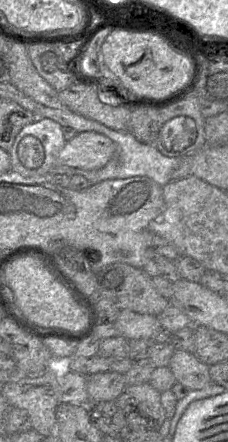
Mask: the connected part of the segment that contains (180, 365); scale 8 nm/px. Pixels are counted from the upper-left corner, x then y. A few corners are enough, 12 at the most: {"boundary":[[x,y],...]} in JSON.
{"boundary":[[175,349],[168,367],[189,390],[211,384],[209,366]]}

